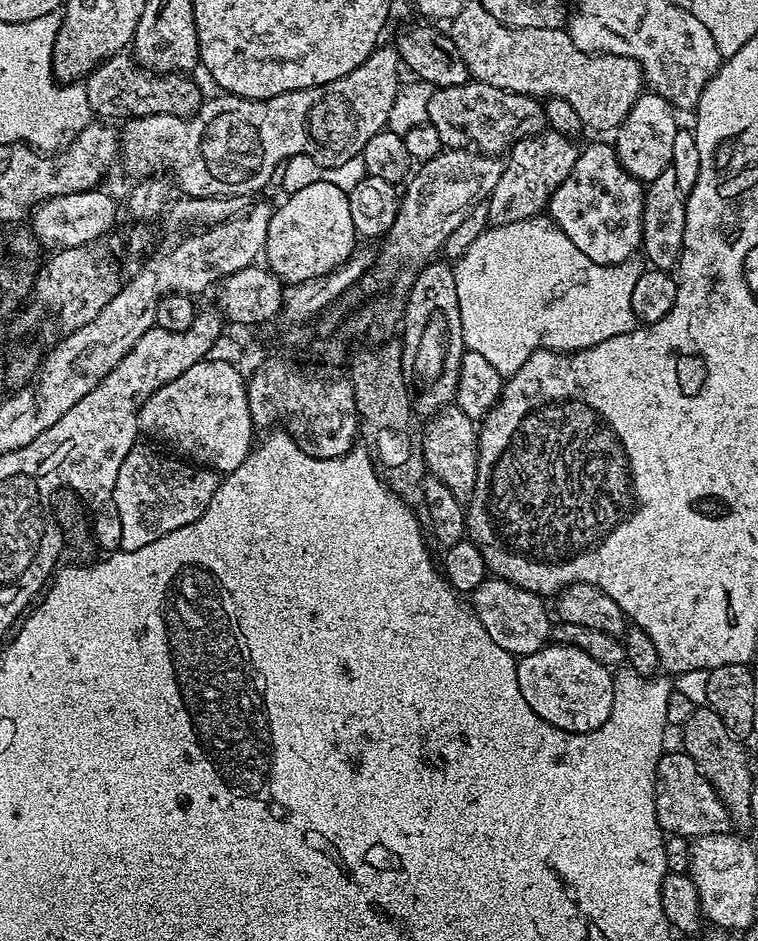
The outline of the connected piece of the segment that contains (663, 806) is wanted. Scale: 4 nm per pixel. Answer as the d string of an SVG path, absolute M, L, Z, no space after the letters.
M683 750L665 751L660 759L656 809L665 833L695 838L706 834L722 834L733 827L732 815L724 799L716 792L707 775Z

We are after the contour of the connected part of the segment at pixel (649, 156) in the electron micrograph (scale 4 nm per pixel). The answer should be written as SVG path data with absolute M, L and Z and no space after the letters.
M651 90L645 91L634 102L630 114L615 129L614 147L622 166L632 177L641 182L658 178L662 170L672 166L674 138L678 129L677 113L666 98Z

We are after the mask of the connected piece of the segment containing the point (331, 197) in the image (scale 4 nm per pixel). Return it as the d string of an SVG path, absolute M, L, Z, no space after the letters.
M318 181L303 187L287 197L284 205L277 207L270 218L270 230L266 230L266 246L262 253L267 267L285 285L305 284L319 276L330 274L342 262L351 258L352 252L358 247L358 237L354 230L354 218L350 218L348 193L334 182Z

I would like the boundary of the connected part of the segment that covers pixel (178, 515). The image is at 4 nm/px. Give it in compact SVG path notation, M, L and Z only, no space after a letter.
M137 446L122 462L113 492L118 518L122 522L121 549L138 550L142 546L150 546L150 542L158 542L158 538L182 526L190 526L190 522L198 519L206 506L210 506L218 490L221 477L213 469L167 455Z

